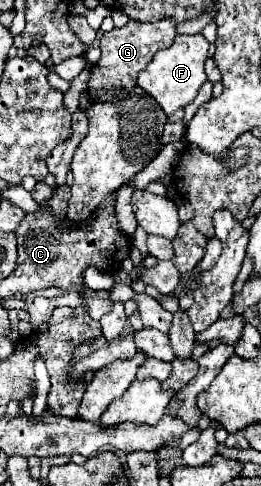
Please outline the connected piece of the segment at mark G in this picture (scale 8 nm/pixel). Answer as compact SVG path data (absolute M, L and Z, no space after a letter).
M165 18L155 24L143 24L139 20L129 20L123 28L113 28L111 32L101 36L99 48L101 58L91 68L91 78L87 82L87 92L91 96L91 102L109 102L115 98L115 94L121 88L133 88L137 86L137 74L151 62L157 50L169 48L175 40L175 22Z

